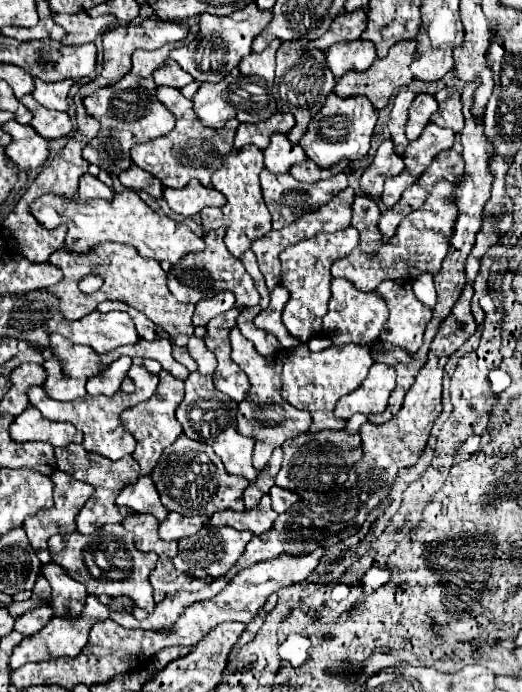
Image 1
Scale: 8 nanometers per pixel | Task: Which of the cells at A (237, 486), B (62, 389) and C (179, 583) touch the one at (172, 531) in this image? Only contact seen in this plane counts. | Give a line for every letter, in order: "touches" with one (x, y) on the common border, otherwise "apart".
A: touches (188, 516)
B: apart
C: apart

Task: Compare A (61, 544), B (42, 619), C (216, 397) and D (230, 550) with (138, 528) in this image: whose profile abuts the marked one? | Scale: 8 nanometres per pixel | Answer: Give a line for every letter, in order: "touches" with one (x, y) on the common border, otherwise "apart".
A: touches (134, 541)
B: apart
C: apart
D: touches (177, 550)

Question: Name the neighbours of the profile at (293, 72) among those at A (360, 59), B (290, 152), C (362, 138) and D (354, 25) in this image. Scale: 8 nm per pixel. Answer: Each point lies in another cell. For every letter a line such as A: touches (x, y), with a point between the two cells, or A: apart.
A: touches (328, 67)
B: touches (290, 141)
C: touches (312, 118)
D: touches (311, 48)

